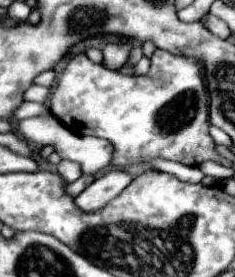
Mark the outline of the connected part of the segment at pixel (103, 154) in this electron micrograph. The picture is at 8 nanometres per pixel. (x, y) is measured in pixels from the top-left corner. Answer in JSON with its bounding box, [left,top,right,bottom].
[17,114,113,174]

